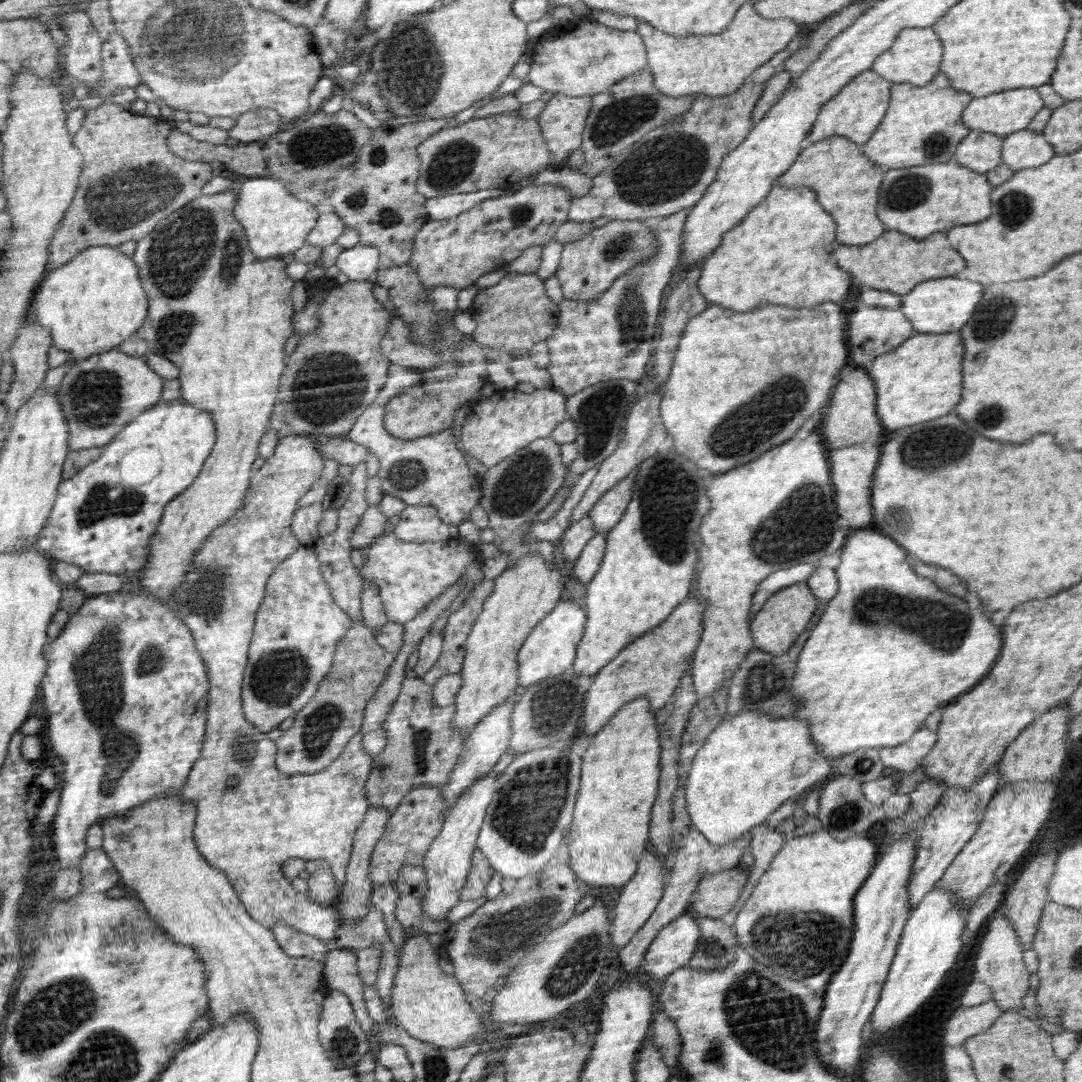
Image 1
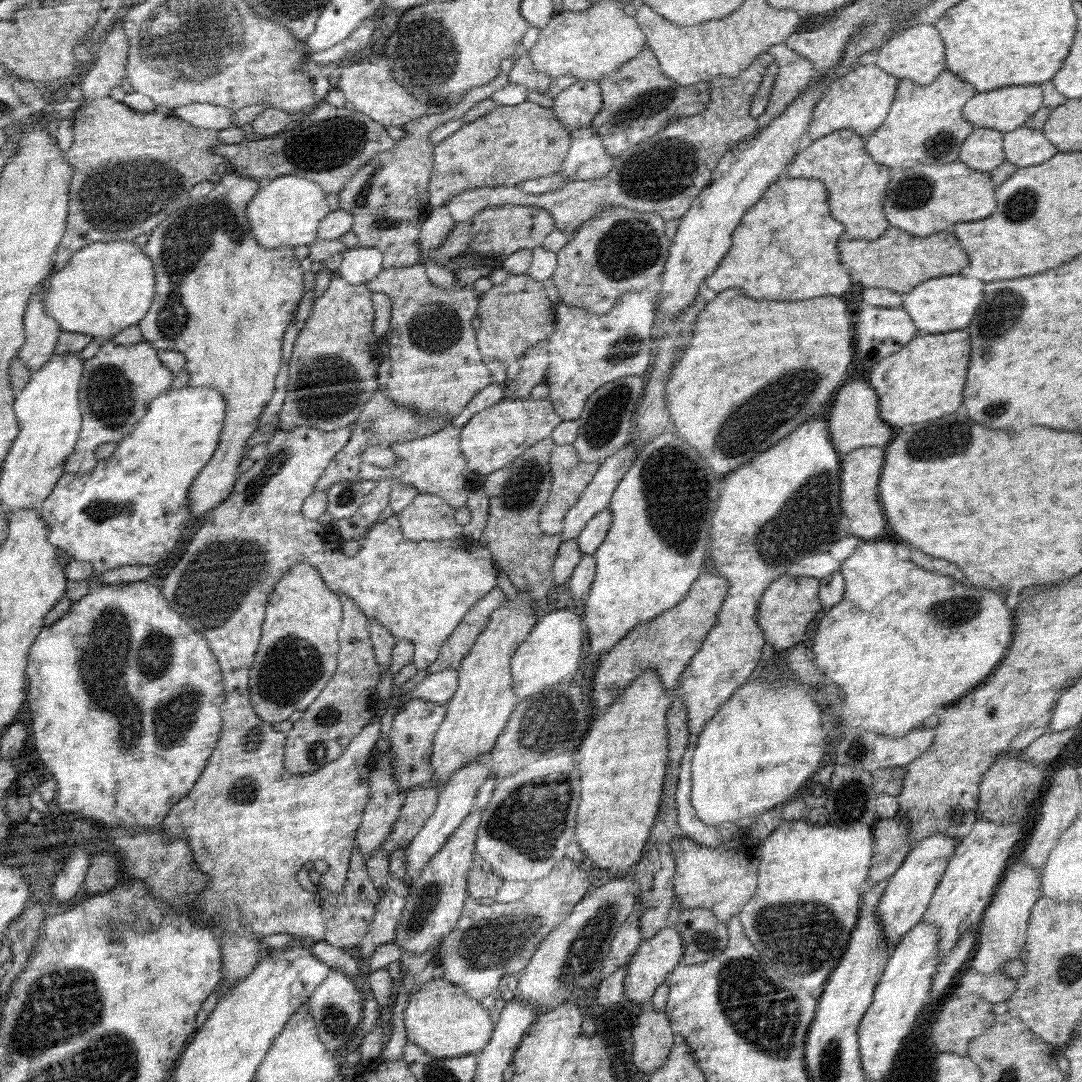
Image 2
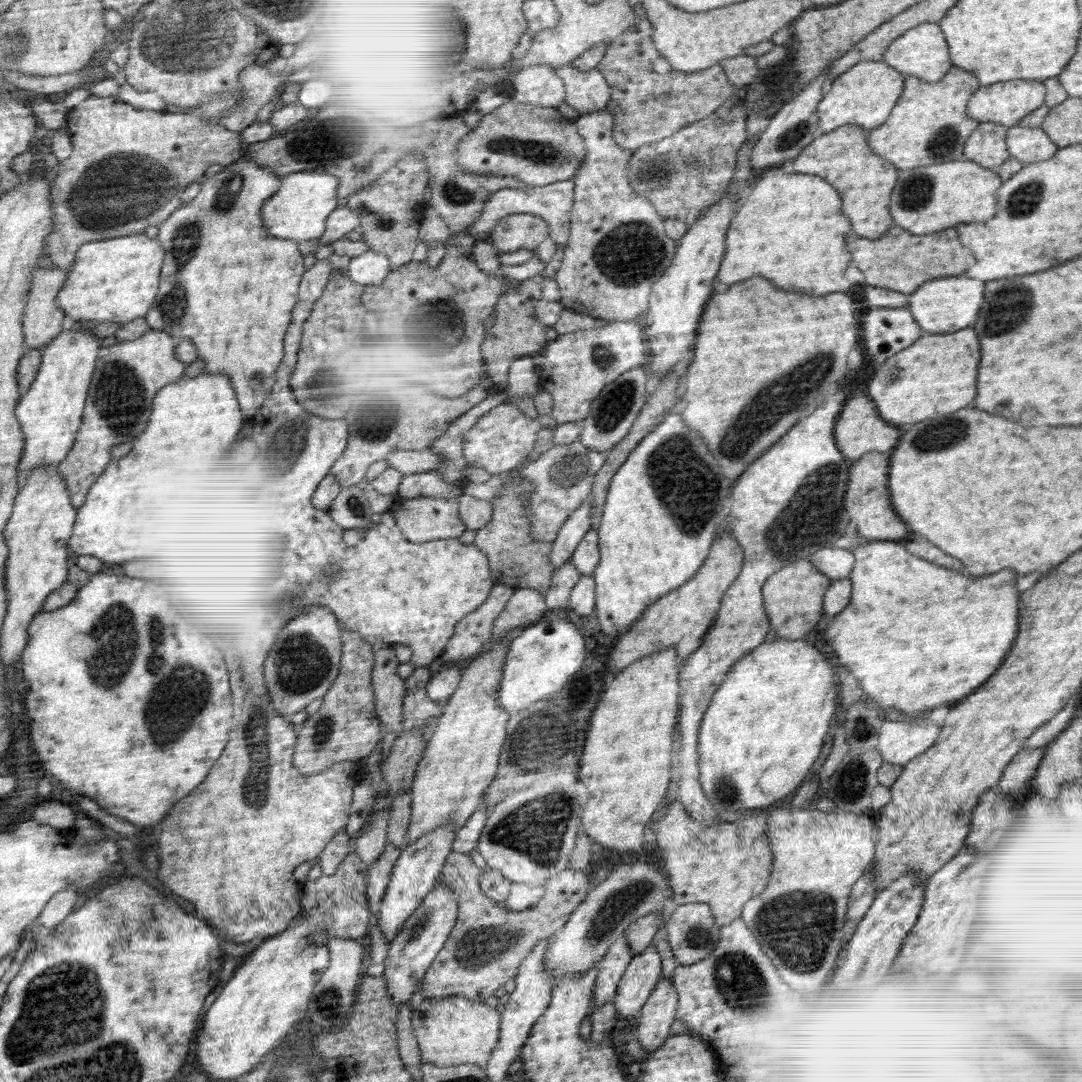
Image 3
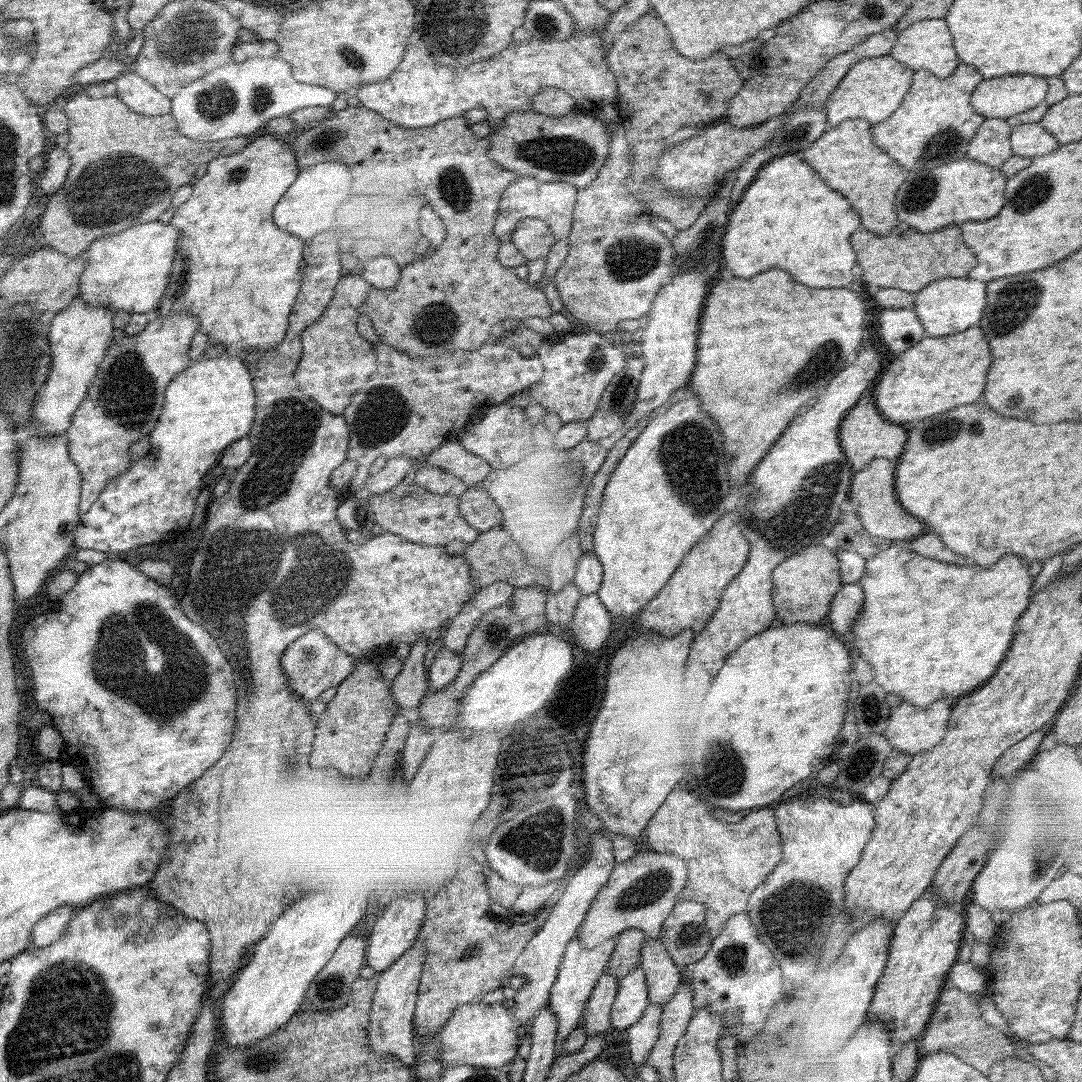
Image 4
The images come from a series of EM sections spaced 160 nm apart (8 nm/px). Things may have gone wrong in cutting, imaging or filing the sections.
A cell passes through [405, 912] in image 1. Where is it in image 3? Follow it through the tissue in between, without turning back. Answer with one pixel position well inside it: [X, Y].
[379, 873]

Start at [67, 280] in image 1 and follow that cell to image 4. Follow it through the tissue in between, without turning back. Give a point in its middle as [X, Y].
[130, 271]

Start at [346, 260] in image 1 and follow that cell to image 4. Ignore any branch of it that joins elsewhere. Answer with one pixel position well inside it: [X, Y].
[384, 272]

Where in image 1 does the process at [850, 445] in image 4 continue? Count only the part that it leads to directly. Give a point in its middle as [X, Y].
[853, 418]

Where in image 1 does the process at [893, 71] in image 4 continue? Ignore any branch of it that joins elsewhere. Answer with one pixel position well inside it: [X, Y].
[856, 113]

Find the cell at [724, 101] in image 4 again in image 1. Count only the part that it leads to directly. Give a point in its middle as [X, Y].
[620, 118]

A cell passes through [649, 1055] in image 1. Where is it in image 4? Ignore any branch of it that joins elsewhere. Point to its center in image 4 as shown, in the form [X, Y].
[663, 975]

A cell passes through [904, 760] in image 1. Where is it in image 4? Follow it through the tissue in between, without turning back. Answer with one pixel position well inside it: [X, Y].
[912, 729]

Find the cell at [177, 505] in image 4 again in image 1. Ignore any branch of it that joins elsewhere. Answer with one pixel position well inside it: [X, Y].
[104, 519]

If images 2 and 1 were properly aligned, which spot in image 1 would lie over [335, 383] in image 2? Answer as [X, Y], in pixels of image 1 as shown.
[335, 383]

